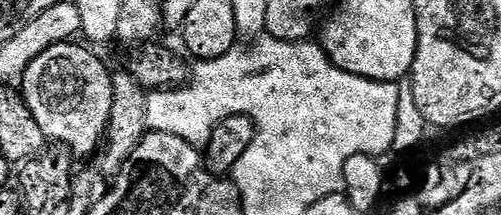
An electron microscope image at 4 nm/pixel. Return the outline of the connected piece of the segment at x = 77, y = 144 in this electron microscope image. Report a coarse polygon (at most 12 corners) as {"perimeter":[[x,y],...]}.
{"perimeter":[[91,48],[40,50],[21,95],[79,159],[104,141],[112,71]]}

